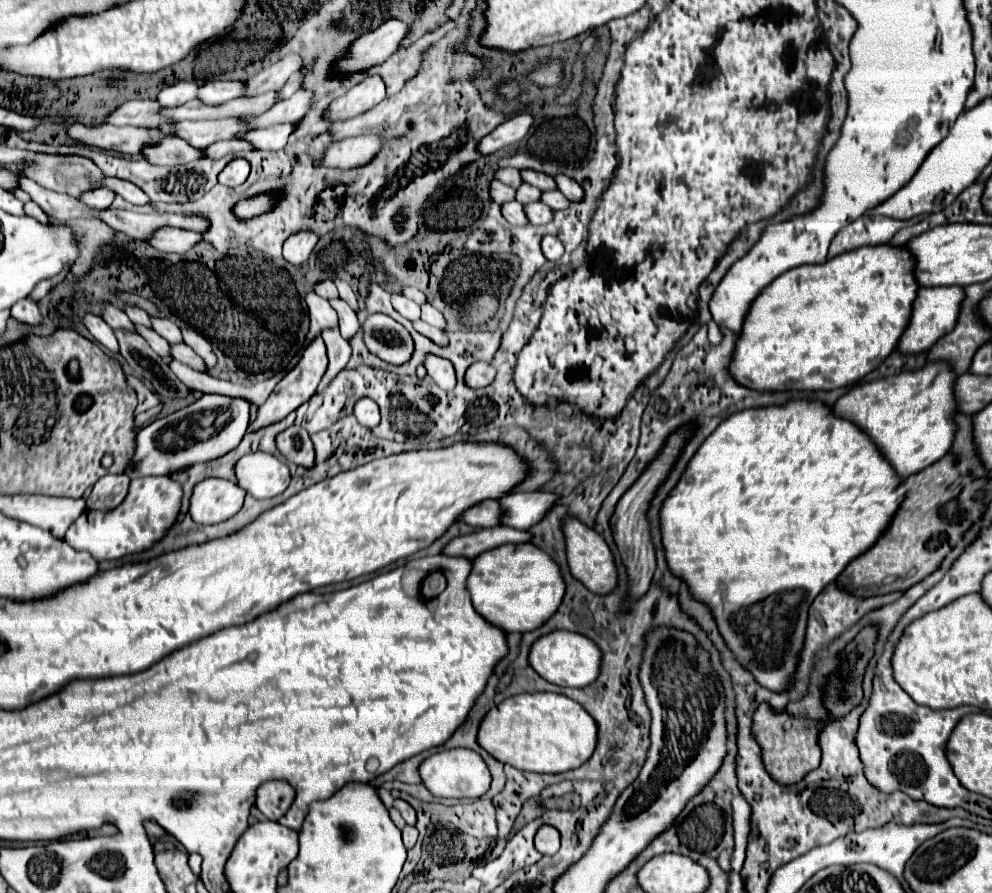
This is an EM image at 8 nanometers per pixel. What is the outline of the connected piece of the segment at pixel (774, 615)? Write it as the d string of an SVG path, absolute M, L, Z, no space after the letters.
M790 400L780 406L766 408L748 408L732 414L724 420L700 446L696 456L690 460L686 474L680 478L678 486L672 490L670 498L662 508L662 544L666 548L666 560L672 574L684 578L690 586L690 592L696 600L706 602L712 608L712 614L718 622L720 634L724 636L730 650L736 658L754 674L758 684L770 690L784 690L790 682L790 674L796 666L796 656L804 644L804 628L808 618L808 608L818 592L836 580L842 570L860 554L876 544L876 540L884 534L884 528L892 524L896 510L906 498L906 484L900 474L892 468L892 464L882 456L880 448L872 442L872 438L860 430L854 422L836 416L832 408L820 400Z

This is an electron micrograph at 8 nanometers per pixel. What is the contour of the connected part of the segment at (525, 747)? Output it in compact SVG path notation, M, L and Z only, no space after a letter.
M518 694L494 706L480 724L478 742L496 760L518 770L560 774L580 768L596 750L598 724L588 712L564 694Z

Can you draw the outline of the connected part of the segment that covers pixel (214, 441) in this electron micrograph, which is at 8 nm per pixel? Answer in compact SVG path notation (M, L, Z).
M204 394L194 404L154 420L136 434L136 448L132 464L126 468L126 476L136 478L172 474L196 462L208 462L228 454L236 448L236 444L240 444L248 428L248 408L250 404L240 398Z

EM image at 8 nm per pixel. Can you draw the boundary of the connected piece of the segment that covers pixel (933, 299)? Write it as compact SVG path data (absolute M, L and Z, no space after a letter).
M948 286L948 288L920 288L918 290L918 298L916 298L916 302L912 306L910 324L908 324L906 332L902 334L898 348L904 354L916 354L916 352L930 350L932 344L936 344L936 340L940 340L942 336L946 336L948 332L954 330L958 314L960 314L962 300L964 300L964 288L956 288L956 286Z

